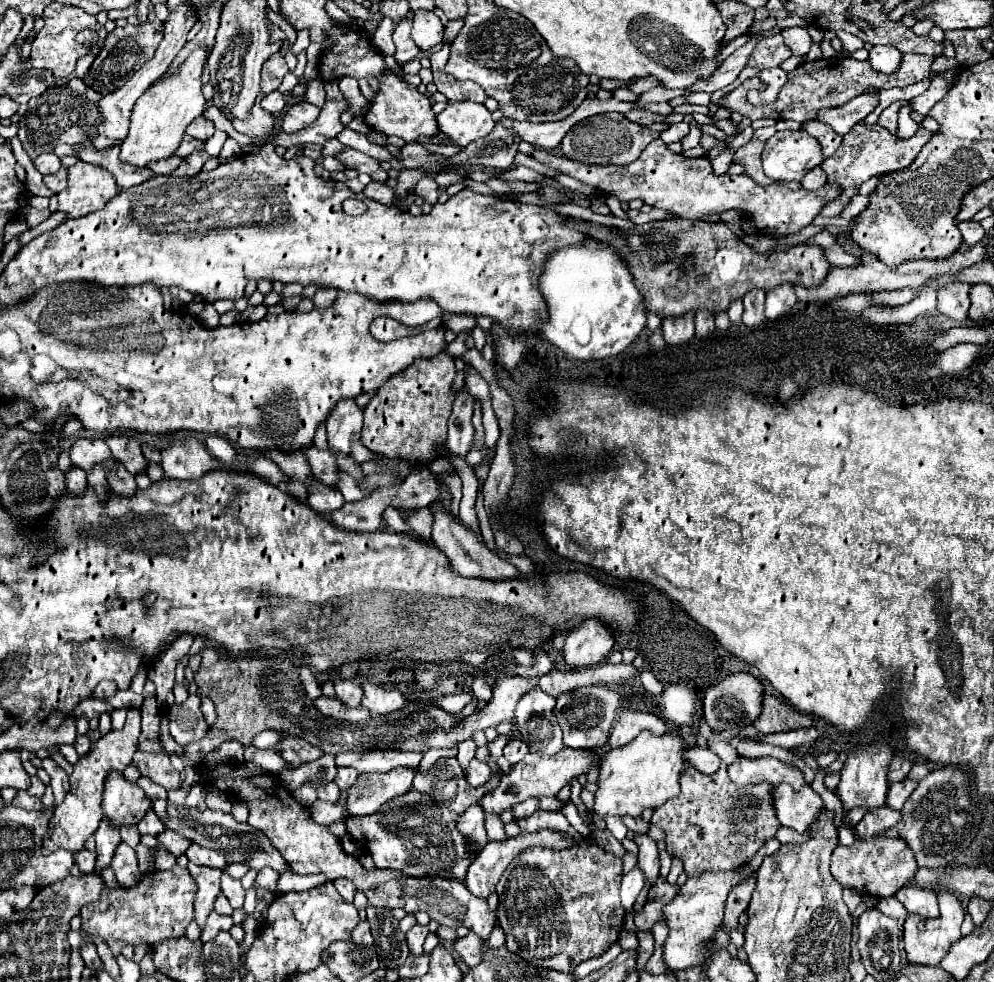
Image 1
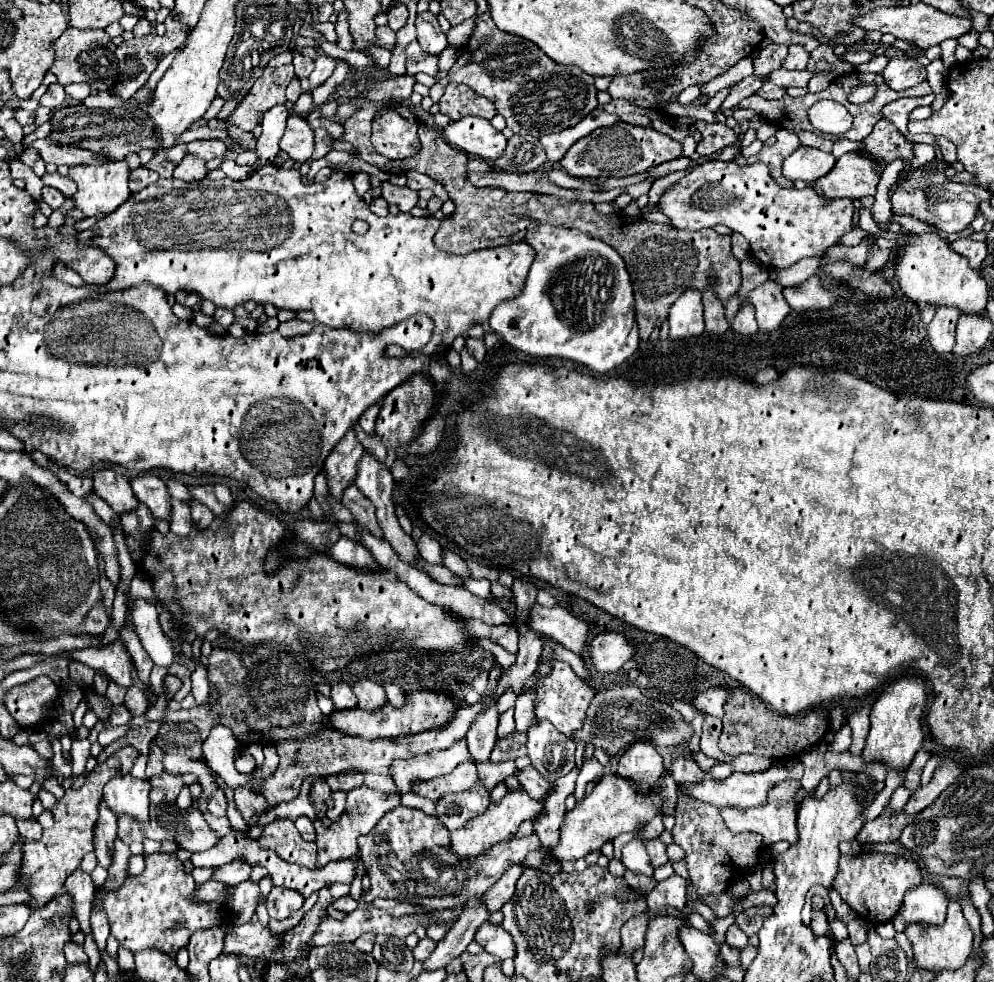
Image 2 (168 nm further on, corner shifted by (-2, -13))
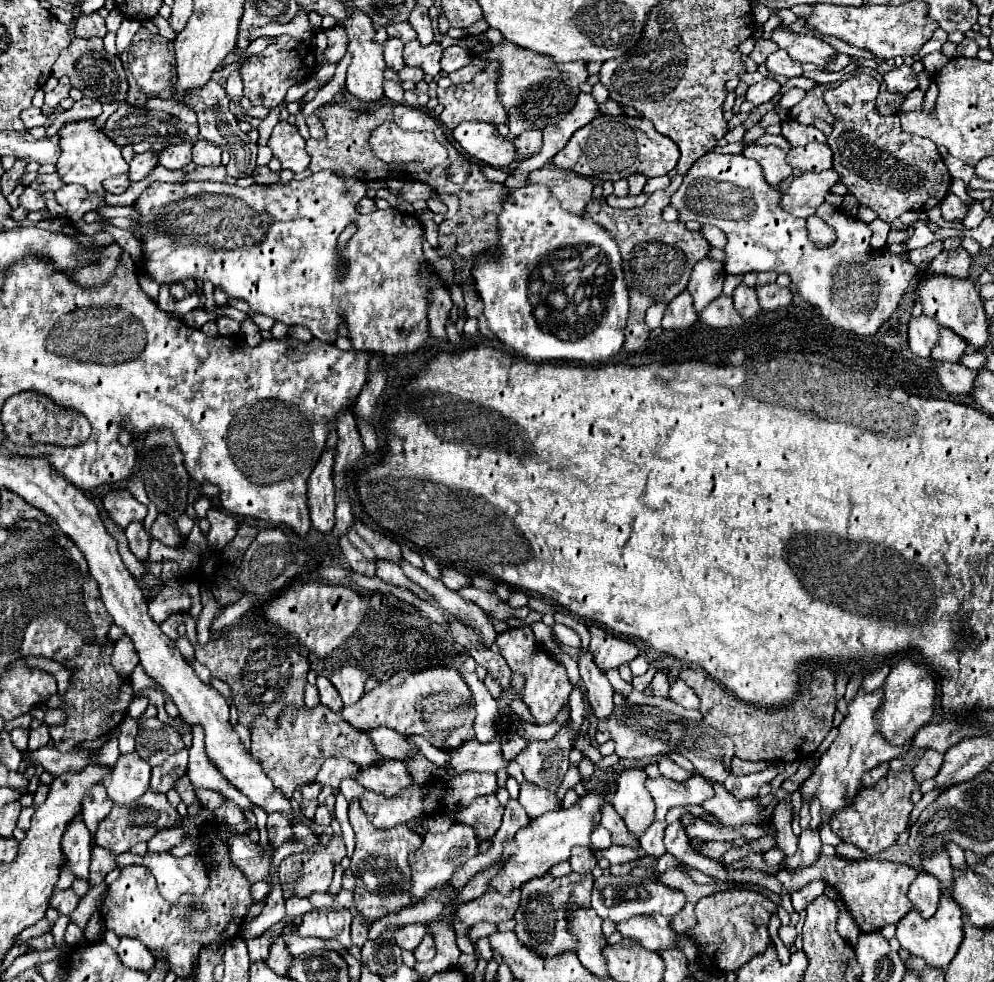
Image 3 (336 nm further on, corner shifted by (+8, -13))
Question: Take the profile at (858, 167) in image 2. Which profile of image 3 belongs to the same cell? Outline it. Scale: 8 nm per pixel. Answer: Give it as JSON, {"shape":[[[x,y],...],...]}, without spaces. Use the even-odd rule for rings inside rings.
{"shape":[[[830,169],[822,173],[802,173],[798,177],[790,175],[786,181],[780,181],[774,187],[780,191],[782,209],[794,217],[808,217],[818,209],[818,205],[824,203],[826,193],[838,181],[838,173]]]}

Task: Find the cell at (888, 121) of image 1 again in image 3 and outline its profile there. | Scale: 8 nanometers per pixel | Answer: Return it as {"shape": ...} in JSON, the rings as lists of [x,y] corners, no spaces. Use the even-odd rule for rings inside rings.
{"shape":[[[860,73],[824,93],[834,115],[828,145],[834,151],[834,169],[850,195],[870,207],[882,221],[892,223],[906,211],[928,211],[938,205],[950,187],[950,173],[930,139],[902,131],[898,115],[880,115],[876,109],[878,81]]]}

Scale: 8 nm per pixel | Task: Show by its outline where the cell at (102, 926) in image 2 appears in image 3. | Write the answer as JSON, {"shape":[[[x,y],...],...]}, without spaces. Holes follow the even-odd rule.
{"shape":[[[94,847],[92,849],[92,863],[90,863],[89,886],[93,887],[102,883],[104,877],[116,867],[114,861],[114,853],[102,849],[102,847]]]}

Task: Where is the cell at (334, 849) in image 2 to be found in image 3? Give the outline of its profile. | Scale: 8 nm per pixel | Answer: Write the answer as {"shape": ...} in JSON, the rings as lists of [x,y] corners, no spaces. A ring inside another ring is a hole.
{"shape":[[[334,835],[324,847],[286,857],[278,867],[284,897],[310,897],[312,893],[326,891],[334,863],[340,863],[342,857],[346,857],[346,845],[340,835]]]}

